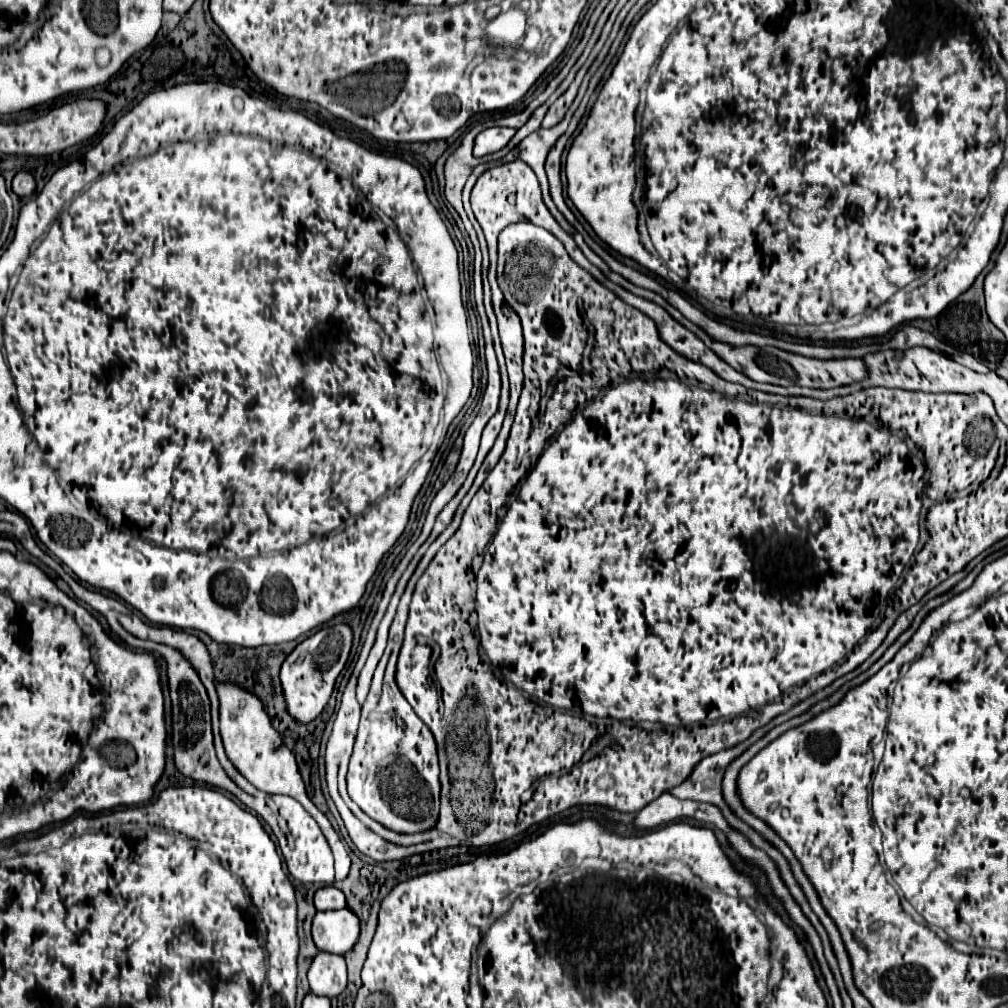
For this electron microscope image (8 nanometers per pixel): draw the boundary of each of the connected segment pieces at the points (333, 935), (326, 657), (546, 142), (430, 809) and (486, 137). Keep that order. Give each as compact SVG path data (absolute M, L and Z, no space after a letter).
M348 908L316 912L312 922L312 938L318 950L344 956L354 948L360 934L360 922Z
M334 624L318 630L316 634L308 636L304 642L300 642L284 660L280 670L280 680L288 704L288 712L302 724L314 720L324 706L328 704L328 698L334 690L334 682L338 674L342 672L350 648L352 648L352 628L348 624Z
M578 102L572 104L572 108L566 112L566 116L564 116L562 122L558 122L558 124L552 126L552 128L538 128L538 132L532 132L530 136L526 136L526 138L518 144L518 148L512 150L512 156L524 160L524 162L534 170L534 174L538 176L538 182L540 182L540 188L542 188L544 204L548 206L548 210L552 212L552 216L560 222L560 226L562 226L566 232L568 232L568 230L574 232L574 228L566 222L566 218L558 212L558 208L554 206L554 202L552 202L552 198L550 198L548 180L546 180L546 172L544 172L544 160L546 160L550 148L554 146L554 140L558 140L558 136L564 134L564 130L566 130L566 126L568 126L568 122L570 122L570 116L572 116L572 112L574 112L576 106L578 106Z
M369 692L362 708L362 720L348 770L348 794L370 818L398 834L426 832L436 826L440 812L440 766L434 736L408 704L386 710L378 701L379 696Z
M488 128L482 130L474 140L474 156L486 156L498 152L508 144L508 140L516 134L514 128Z

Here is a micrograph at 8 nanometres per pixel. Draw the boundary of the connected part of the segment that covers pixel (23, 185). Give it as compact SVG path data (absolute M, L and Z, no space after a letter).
M18 172L12 180L12 190L20 198L30 196L34 192L34 188L36 188L36 182L34 182L34 176L30 172Z

